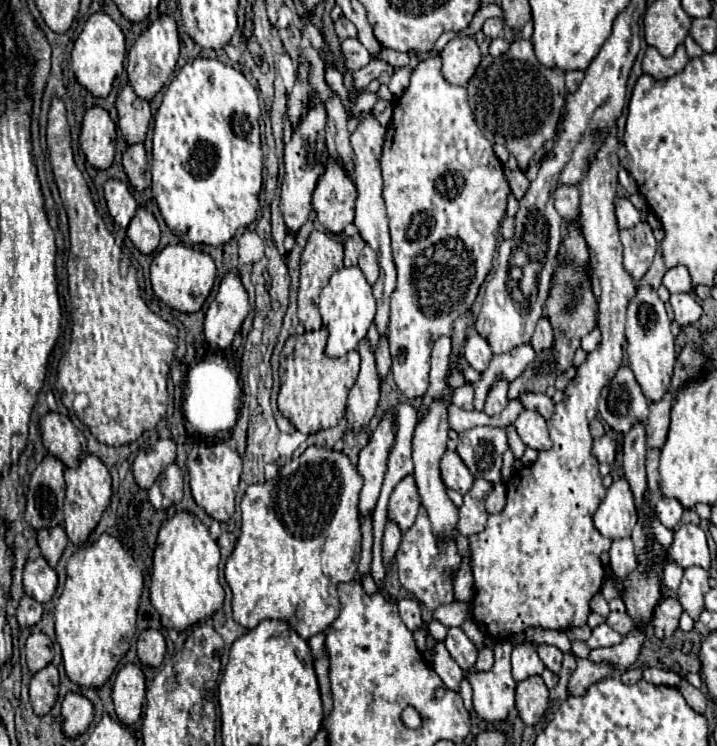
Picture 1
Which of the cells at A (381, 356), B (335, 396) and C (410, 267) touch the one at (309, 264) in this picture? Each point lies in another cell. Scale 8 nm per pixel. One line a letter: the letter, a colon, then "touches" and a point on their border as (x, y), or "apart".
A: apart
B: touches (314, 330)
C: apart

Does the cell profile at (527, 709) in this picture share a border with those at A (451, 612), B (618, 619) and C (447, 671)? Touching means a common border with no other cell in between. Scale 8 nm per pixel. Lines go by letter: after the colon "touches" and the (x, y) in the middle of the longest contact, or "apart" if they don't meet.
A: apart
B: apart
C: apart

